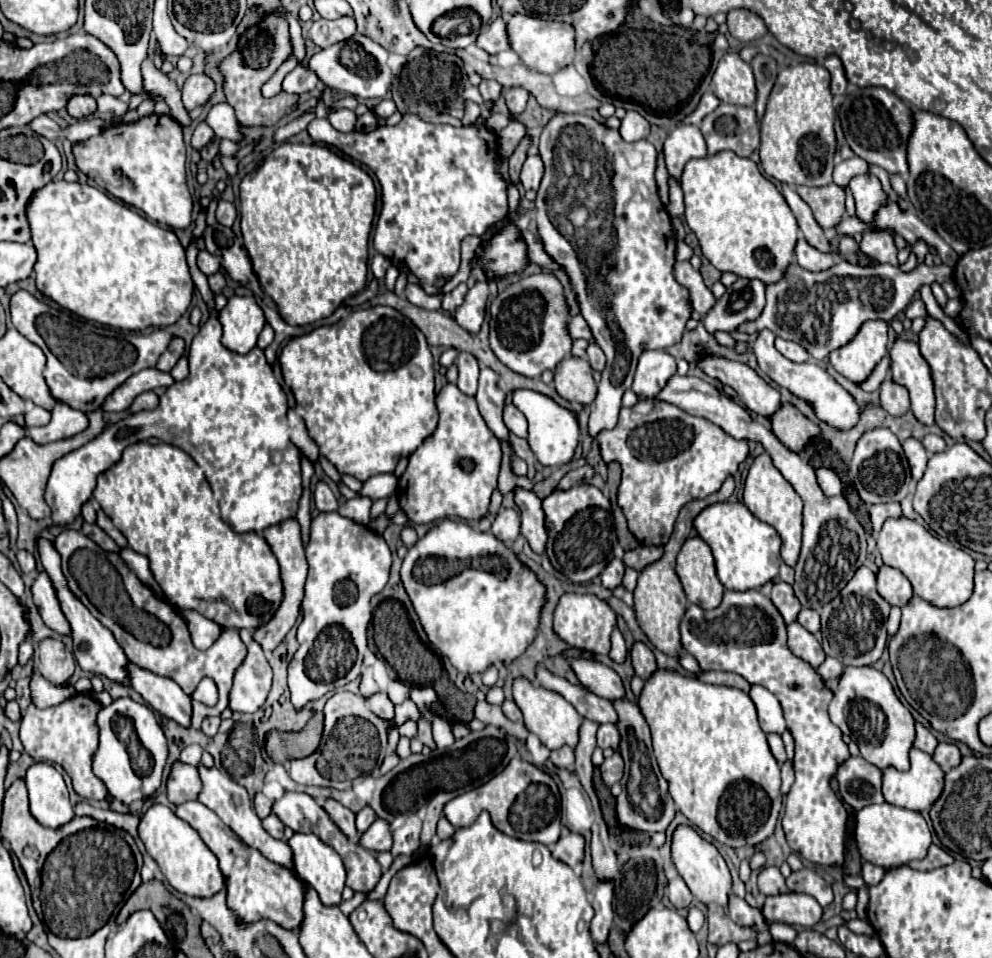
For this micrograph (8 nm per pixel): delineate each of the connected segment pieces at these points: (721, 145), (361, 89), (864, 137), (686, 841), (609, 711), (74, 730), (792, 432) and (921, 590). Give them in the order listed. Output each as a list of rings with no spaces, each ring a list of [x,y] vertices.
[[[722,103],[716,111],[702,119],[700,131],[710,155],[734,151],[738,157],[750,157],[760,145],[758,117],[754,107]]]
[[[356,33],[350,41],[344,41],[344,43],[338,43],[338,45],[332,45],[314,53],[308,59],[308,69],[316,73],[316,77],[326,87],[354,95],[354,97],[362,97],[362,99],[384,97],[392,81],[392,73],[388,67],[388,51],[360,33]]]
[[[848,85],[844,101],[840,103],[840,109],[838,109],[838,119],[844,131],[846,143],[858,157],[868,161],[870,165],[878,165],[886,169],[890,175],[908,173],[906,151],[908,151],[910,133],[914,129],[914,113],[892,91],[882,87],[860,89],[856,85]]]
[[[680,825],[672,837],[672,859],[680,877],[686,881],[688,889],[700,903],[704,905],[716,903],[722,909],[728,909],[728,897],[732,893],[732,877],[722,855],[716,851],[712,843],[704,841],[692,827]]]
[[[540,667],[536,671],[536,681],[538,681],[538,685],[560,693],[566,701],[570,701],[576,707],[576,711],[584,719],[590,719],[596,723],[618,723],[618,715],[614,713],[614,705],[608,699],[602,699],[584,687],[572,685],[558,675],[552,675],[546,667]]]
[[[78,693],[72,699],[64,701],[62,705],[46,709],[28,705],[20,725],[20,741],[24,745],[24,751],[34,761],[60,763],[64,771],[70,775],[74,791],[82,799],[102,801],[108,795],[106,785],[92,773],[92,755],[98,747],[98,729],[96,729],[98,709],[100,705],[90,697],[90,693]]]
[[[782,403],[770,421],[774,435],[792,451],[802,451],[810,437],[820,435],[820,427],[802,415],[792,403]]]
[[[906,517],[888,519],[876,539],[884,565],[900,569],[912,583],[914,595],[934,607],[950,609],[966,603],[974,591],[974,559],[964,549],[936,539],[920,523]]]

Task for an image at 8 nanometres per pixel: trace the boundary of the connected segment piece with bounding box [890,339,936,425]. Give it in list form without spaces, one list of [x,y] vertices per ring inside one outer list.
[[[896,339],[896,343],[890,349],[890,357],[890,377],[910,391],[914,417],[918,417],[918,421],[922,421],[924,425],[934,425],[934,381],[930,381],[930,365],[922,361],[918,345],[906,339]]]

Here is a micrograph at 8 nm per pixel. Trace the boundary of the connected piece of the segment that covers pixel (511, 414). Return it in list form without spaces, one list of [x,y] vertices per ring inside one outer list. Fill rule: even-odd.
[[[506,405],[504,407],[504,423],[510,429],[510,433],[518,435],[518,437],[526,437],[526,417],[514,407],[514,405]]]

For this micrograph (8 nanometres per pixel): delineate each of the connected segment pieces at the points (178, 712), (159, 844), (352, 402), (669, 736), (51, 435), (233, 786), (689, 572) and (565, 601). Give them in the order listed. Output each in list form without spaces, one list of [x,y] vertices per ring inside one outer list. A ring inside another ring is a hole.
[[[128,663],[126,671],[130,677],[130,687],[140,693],[150,707],[168,719],[174,719],[178,725],[190,727],[190,697],[186,697],[186,693],[172,679],[150,673],[148,669],[140,669],[134,663]]]
[[[160,803],[152,805],[142,815],[138,833],[148,855],[158,863],[160,871],[176,891],[192,897],[212,897],[226,887],[226,877],[218,867],[218,859],[204,845],[200,835],[186,821],[178,819],[168,807]]]
[[[390,307],[360,309],[360,311],[350,313],[346,319],[340,319],[334,325],[318,327],[318,329],[306,333],[306,335],[300,335],[300,337],[292,339],[282,349],[280,363],[282,363],[284,383],[290,387],[290,391],[296,397],[296,413],[304,419],[312,441],[320,449],[320,455],[324,455],[342,475],[352,475],[360,481],[366,481],[366,479],[370,479],[374,475],[380,475],[380,473],[394,473],[398,461],[402,457],[412,455],[428,437],[432,437],[432,433],[438,425],[438,411],[436,411],[436,405],[434,405],[434,365],[432,365],[430,347],[426,343],[426,337],[422,335],[422,331],[408,317],[402,317],[402,313],[398,313],[396,309],[390,309]]]
[[[658,669],[646,683],[644,683],[644,691],[638,699],[638,707],[652,731],[652,745],[654,745],[654,755],[658,759],[660,771],[664,775],[664,779],[670,783],[670,795],[678,807],[680,813],[684,813],[692,825],[696,825],[698,829],[702,829],[704,833],[708,833],[710,837],[714,837],[718,843],[728,845],[728,847],[756,847],[762,841],[766,841],[772,833],[774,833],[774,825],[778,821],[778,813],[782,807],[782,791],[780,791],[780,765],[776,761],[776,757],[772,755],[768,741],[766,741],[766,733],[762,733],[758,719],[756,719],[756,707],[752,703],[752,699],[742,693],[740,689],[734,687],[726,687],[726,685],[708,685],[698,681],[696,677],[690,675],[680,675],[668,669]]]
[[[58,403],[52,409],[52,421],[44,427],[31,427],[29,434],[38,445],[44,443],[52,443],[52,441],[60,441],[60,439],[68,439],[74,437],[82,431],[88,429],[88,417],[82,411],[70,409],[64,403]]]
[[[198,765],[200,769],[200,777],[202,777],[202,791],[200,791],[200,797],[198,801],[204,803],[208,809],[212,809],[246,845],[258,849],[266,859],[290,869],[294,873],[294,853],[290,849],[290,845],[286,841],[280,841],[280,839],[274,839],[270,837],[264,827],[260,825],[260,817],[254,813],[252,805],[250,805],[250,797],[246,793],[246,789],[242,785],[238,785],[234,779],[230,779],[226,773],[218,771],[216,767],[214,769],[204,769],[202,765]]]
[[[700,537],[686,539],[678,553],[676,573],[690,603],[702,609],[720,605],[724,585],[716,577],[712,551]]]
[[[564,593],[556,605],[554,611],[554,633],[566,641],[568,645],[590,649],[600,655],[608,655],[610,651],[610,637],[616,629],[616,613],[612,607],[598,599],[596,595],[576,595],[576,593]]]

